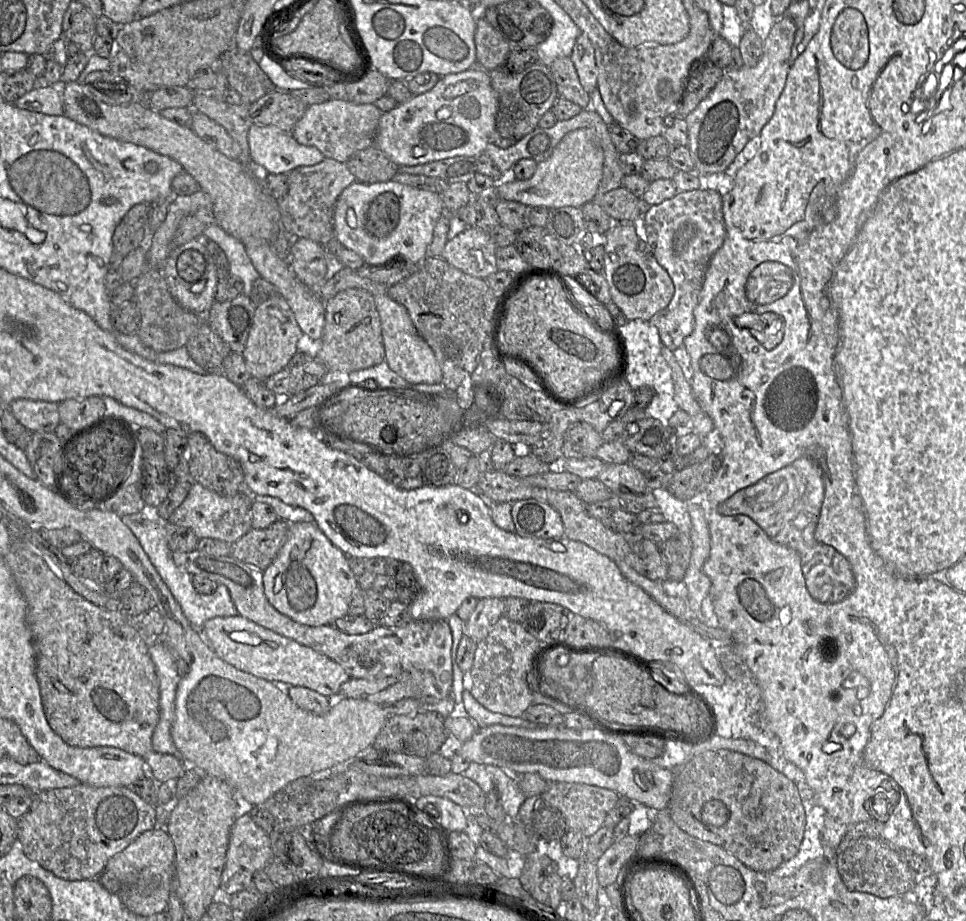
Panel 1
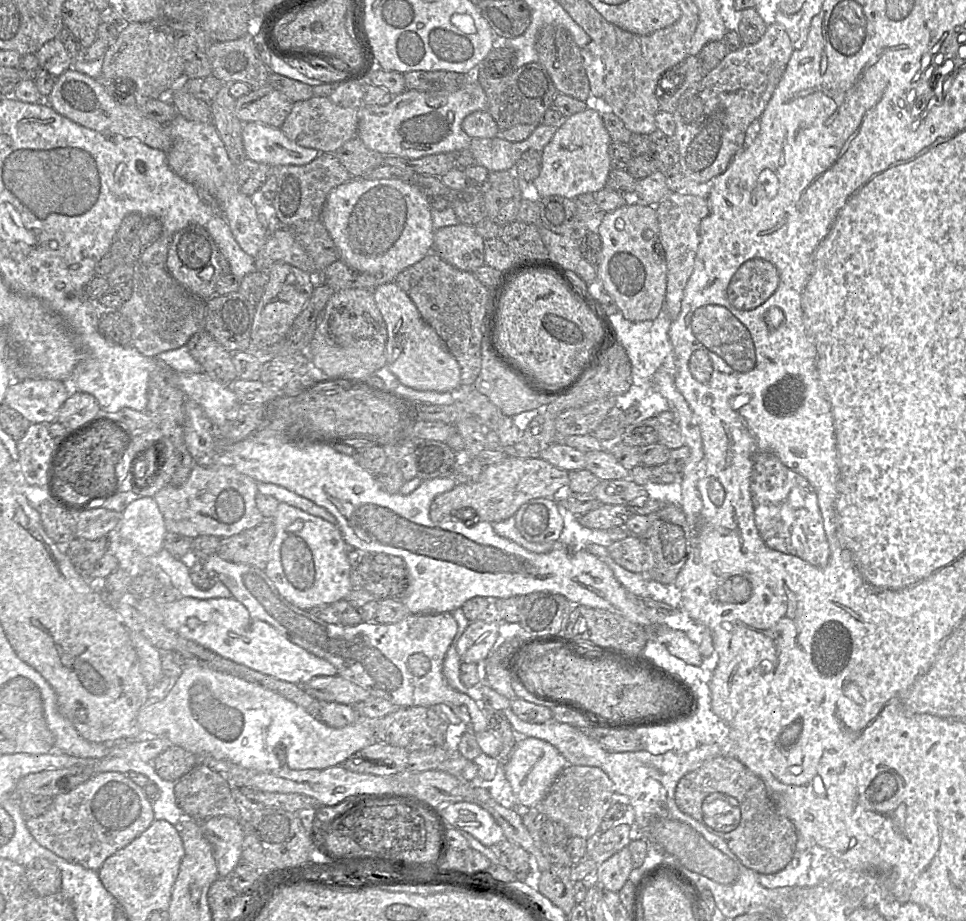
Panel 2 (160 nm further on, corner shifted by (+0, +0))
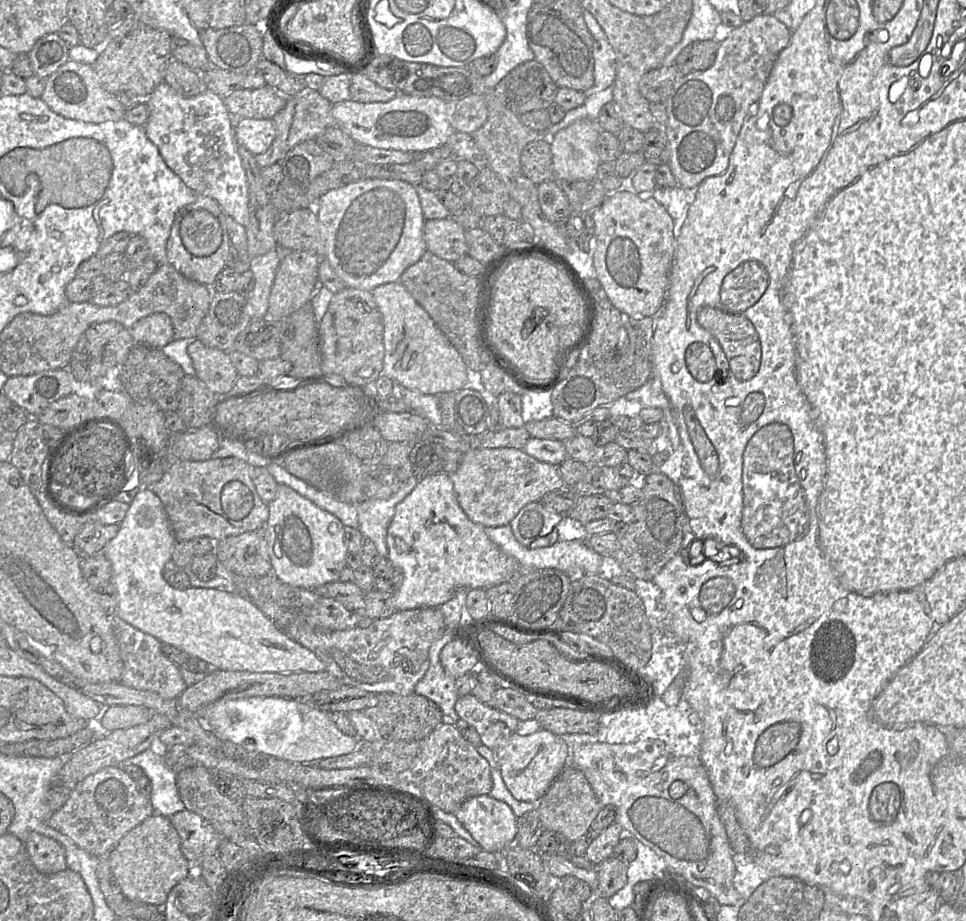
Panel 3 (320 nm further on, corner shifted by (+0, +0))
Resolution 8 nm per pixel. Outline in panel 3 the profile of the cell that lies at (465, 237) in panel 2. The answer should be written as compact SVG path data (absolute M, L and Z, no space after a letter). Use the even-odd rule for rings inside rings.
M452 217L425 220L424 240L428 251L452 263L467 255L465 229Z

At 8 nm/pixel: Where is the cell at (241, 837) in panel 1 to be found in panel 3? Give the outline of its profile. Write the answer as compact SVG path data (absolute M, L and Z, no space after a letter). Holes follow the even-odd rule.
M184 809L168 818L179 835L181 851L190 863L217 854L223 838L201 816Z

